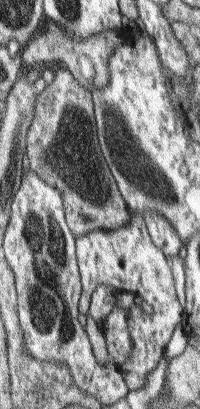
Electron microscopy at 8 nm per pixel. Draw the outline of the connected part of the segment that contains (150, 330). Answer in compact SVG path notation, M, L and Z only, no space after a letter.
M130 210L130 214L129 222L116 230L91 230L75 237L82 287L79 313L88 313L90 297L98 288L98 284L114 286L118 292L132 292L152 306L154 311L151 314L134 306L129 309L134 318L134 328L130 328L129 332L132 353L119 368L128 390L142 390L148 382L148 374L156 369L177 326L183 322L183 308L176 295L170 260L151 241L143 215L135 214L133 210Z

